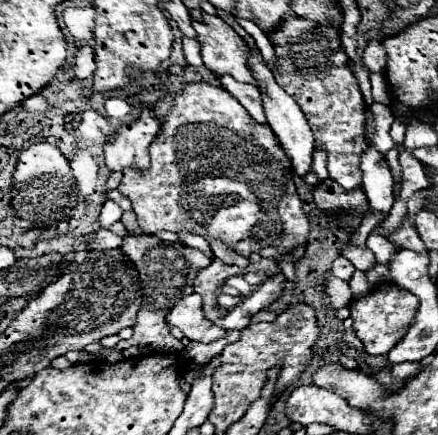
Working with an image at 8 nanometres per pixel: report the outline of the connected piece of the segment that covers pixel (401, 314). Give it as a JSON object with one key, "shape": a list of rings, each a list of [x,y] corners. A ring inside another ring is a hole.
{"shape":[[[392,281],[378,283],[376,287],[372,287],[368,295],[352,299],[348,307],[350,307],[350,317],[354,319],[354,333],[364,343],[366,353],[386,355],[398,343],[398,339],[402,339],[404,333],[408,331],[418,311],[418,305],[420,305],[418,297],[414,297],[412,293],[408,293],[406,289],[398,287]]]}

